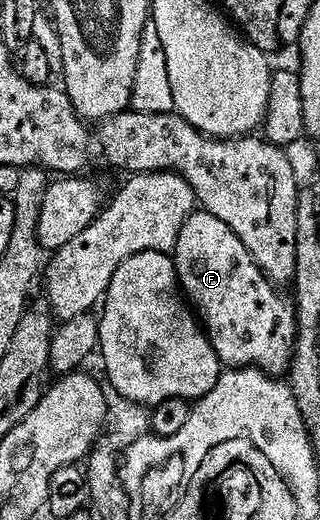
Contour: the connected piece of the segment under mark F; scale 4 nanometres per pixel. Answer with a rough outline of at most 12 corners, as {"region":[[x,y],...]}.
{"region":[[224,220],[172,257],[223,367],[285,375],[298,311]]}

